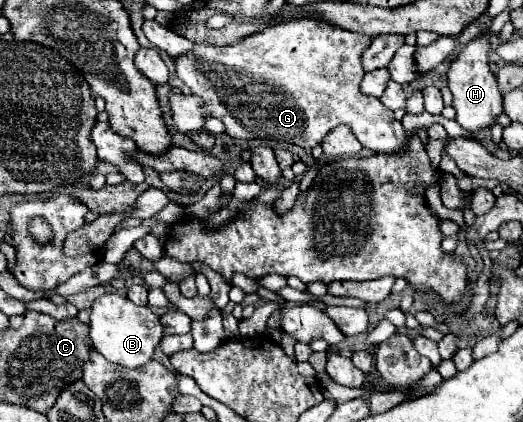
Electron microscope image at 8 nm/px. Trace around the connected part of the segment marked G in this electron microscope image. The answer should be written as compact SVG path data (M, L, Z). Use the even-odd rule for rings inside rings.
M302 17L268 27L268 31L260 31L260 35L252 35L252 39L244 39L244 43L232 47L204 47L204 43L198 43L192 55L176 59L176 75L194 95L204 99L206 113L218 117L226 125L226 133L234 139L274 139L312 149L322 143L332 127L348 125L362 147L374 153L398 153L406 145L402 123L394 119L394 113L380 99L360 93L360 79L365 74L361 55L370 43L371 38L366 35L332 27L320 19Z

